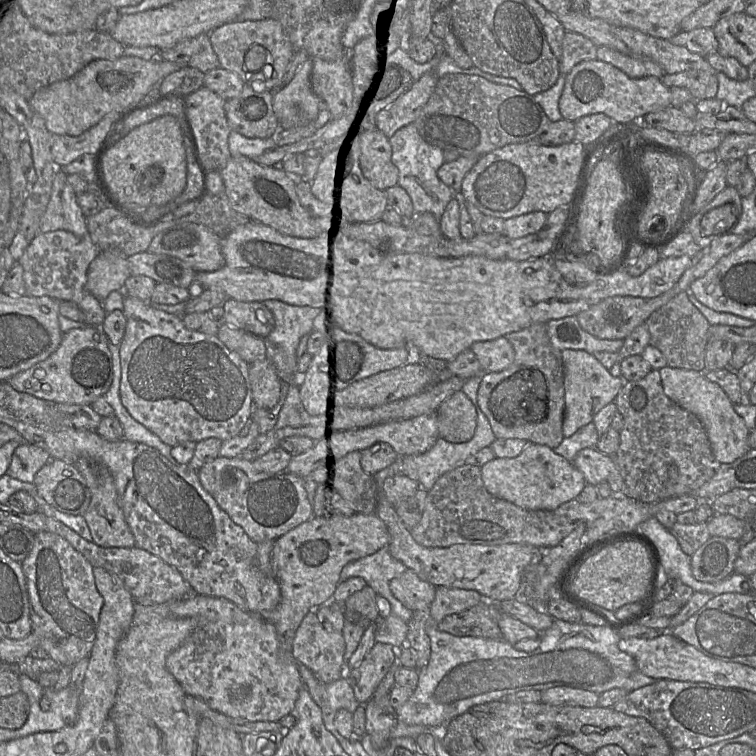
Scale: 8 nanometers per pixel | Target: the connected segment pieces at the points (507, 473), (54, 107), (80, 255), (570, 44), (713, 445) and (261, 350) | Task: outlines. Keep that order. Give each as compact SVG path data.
M528 444L514 458L494 458L481 466L481 477L487 491L526 510L553 511L575 499L586 486L583 474L572 462L546 445Z
M122 56L121 58L118 58L116 60L95 60L95 61L92 61L90 62L88 65L86 65L79 73L77 73L75 76L73 76L72 78L70 79L67 79L67 80L64 80L64 81L60 81L60 82L56 82L54 84L51 84L51 85L48 85L48 86L45 86L45 87L42 87L40 88L34 95L33 97L30 99L29 101L29 104L30 104L30 107L32 108L33 110L33 113L37 113L39 114L45 121L45 125L46 125L46 128L48 129L49 132L51 132L53 135L69 135L69 136L78 136L80 134L82 134L83 132L87 131L88 129L90 129L91 127L95 126L100 120L102 120L106 115L108 115L109 113L112 113L112 112L119 112L118 116L115 119L117 119L118 117L122 116L123 114L125 114L126 112L132 110L132 109L135 109L135 108L140 108L142 105L140 105L140 101L149 93L149 91L154 87L154 86L159 86L159 83L166 77L168 76L169 74L175 72L175 71L178 71L180 70L181 68L185 67L185 65L181 65L181 64L176 64L174 62L168 62L168 61L164 61L164 60L161 60L161 59L158 59L158 60L151 60L151 61L146 61L146 60L142 60L140 58L137 58L137 57L127 57L127 56Z
M64 230L40 232L19 261L24 270L27 295L48 296L60 301L75 302L86 316L85 324L101 327L107 312L103 307L103 302L86 288L89 268L99 253L99 248L90 236L81 237Z
M567 32L560 58L560 73L567 75L576 64L596 60L598 47L591 39L581 34Z
M667 366L661 368L659 373L664 394L681 408L695 415L702 423L712 454L718 463L732 463L750 450L749 429L735 413L735 405L719 385L705 377L704 372Z
M225 324L219 328L217 337L247 364L267 359L266 342L263 338Z

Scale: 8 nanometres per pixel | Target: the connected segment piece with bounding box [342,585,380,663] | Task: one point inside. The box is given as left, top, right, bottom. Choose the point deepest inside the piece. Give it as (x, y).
(360, 608)

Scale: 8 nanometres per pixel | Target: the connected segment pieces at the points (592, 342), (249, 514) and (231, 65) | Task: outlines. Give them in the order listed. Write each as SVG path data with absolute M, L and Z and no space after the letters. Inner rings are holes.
M576 316L550 320L547 334L551 344L558 350L584 350L592 355L597 352L618 353L623 340L605 340L594 337L580 325Z
M218 456L204 464L198 476L219 507L256 543L274 541L314 515L305 489L306 479L293 473L262 472L251 460Z
M273 18L261 20L233 21L213 29L209 39L216 53L220 67L234 72L243 82L255 91L274 90L282 85L289 63L294 54L294 48L281 23ZM252 46L262 46L266 50L266 64L259 72L248 77L245 70L244 57Z

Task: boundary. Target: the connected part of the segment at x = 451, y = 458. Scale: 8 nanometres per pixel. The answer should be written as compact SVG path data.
M476 376L466 379L461 389L472 401L477 411L477 427L473 437L469 441L464 443L451 443L439 437L435 444L423 454L399 456L391 465L373 475L378 485L381 486L383 481L388 477L402 474L417 481L419 486L428 492L440 476L457 467L463 466L469 457L474 456L484 447L489 447L496 437L492 432L489 419L478 404L478 390L480 385L481 376Z

